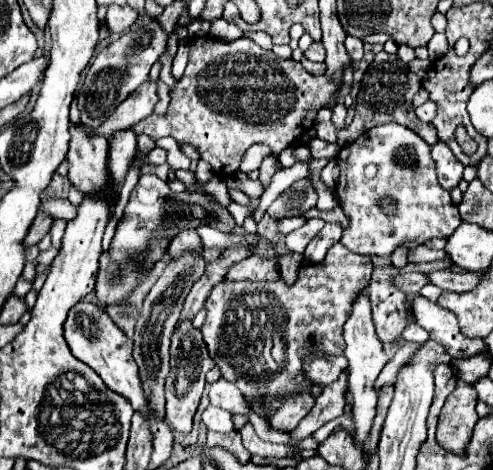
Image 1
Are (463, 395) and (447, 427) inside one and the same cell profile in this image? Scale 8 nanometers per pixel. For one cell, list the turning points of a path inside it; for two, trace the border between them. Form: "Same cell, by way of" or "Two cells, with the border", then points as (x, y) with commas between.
Same cell, by way of (456, 412)

